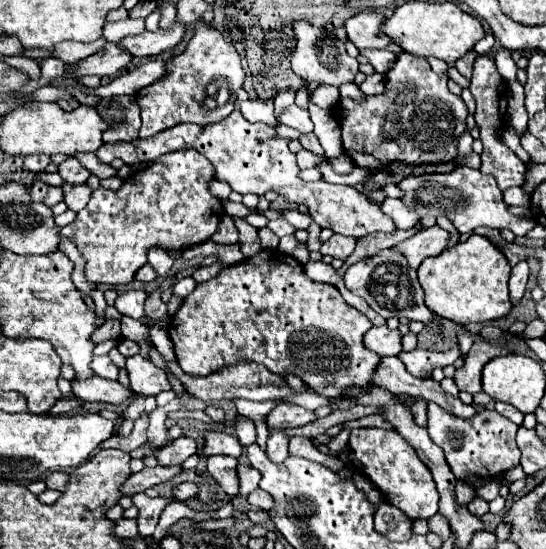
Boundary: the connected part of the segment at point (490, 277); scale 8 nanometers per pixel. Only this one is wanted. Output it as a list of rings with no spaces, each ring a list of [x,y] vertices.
[[[470,235],[466,241],[444,249],[436,257],[424,259],[418,269],[418,279],[424,289],[424,301],[436,315],[452,319],[462,325],[486,323],[500,319],[512,311],[508,279],[510,263],[506,255],[486,237]]]

